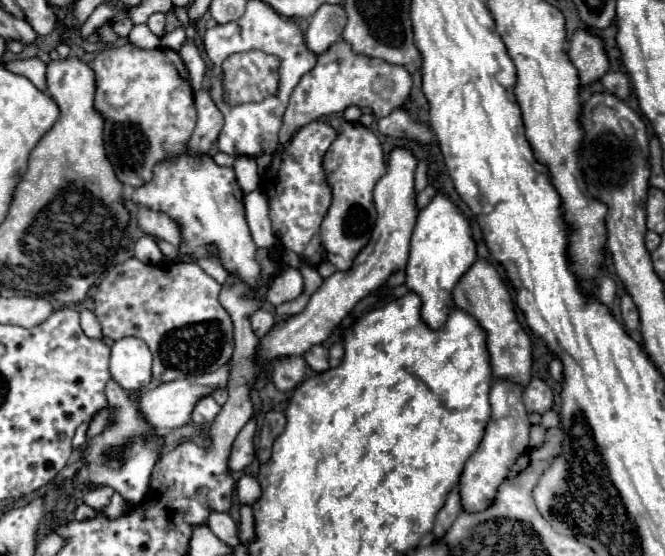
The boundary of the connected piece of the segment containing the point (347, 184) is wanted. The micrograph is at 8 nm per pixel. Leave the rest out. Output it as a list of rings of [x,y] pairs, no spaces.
[[[346,122],[338,128],[338,136],[330,144],[322,162],[326,182],[332,190],[332,204],[320,228],[320,240],[326,250],[328,262],[332,262],[338,270],[348,270],[358,252],[370,240],[370,232],[376,222],[372,190],[376,182],[386,174],[386,160],[380,140],[372,134],[372,130],[360,124],[352,126],[352,122]]]

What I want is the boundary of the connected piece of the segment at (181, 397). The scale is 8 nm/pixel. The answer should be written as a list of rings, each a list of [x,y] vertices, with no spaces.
[[[230,362],[220,366],[214,372],[202,374],[202,376],[194,376],[194,378],[186,378],[186,380],[174,380],[174,382],[166,382],[156,386],[154,390],[146,390],[146,392],[130,392],[130,398],[136,400],[148,420],[148,424],[152,424],[154,430],[174,430],[180,426],[186,426],[190,422],[192,410],[196,406],[196,402],[204,396],[214,394],[218,388],[226,388],[228,386],[228,374],[230,374]]]

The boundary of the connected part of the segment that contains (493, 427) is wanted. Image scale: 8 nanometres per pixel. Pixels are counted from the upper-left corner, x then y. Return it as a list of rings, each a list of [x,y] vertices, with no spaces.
[[[494,380],[490,390],[490,406],[492,406],[492,418],[486,426],[484,438],[478,450],[466,460],[462,476],[460,476],[460,484],[458,484],[462,510],[470,514],[482,512],[494,502],[500,484],[510,472],[510,466],[528,450],[530,420],[522,404],[522,388],[506,380]]]

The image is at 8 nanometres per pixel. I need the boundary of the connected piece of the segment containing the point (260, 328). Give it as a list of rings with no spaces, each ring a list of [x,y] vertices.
[[[258,310],[258,312],[254,312],[254,316],[250,318],[252,320],[252,330],[254,330],[254,334],[258,336],[258,338],[262,338],[272,326],[274,326],[274,316],[270,314],[270,312],[266,312],[266,310]]]

